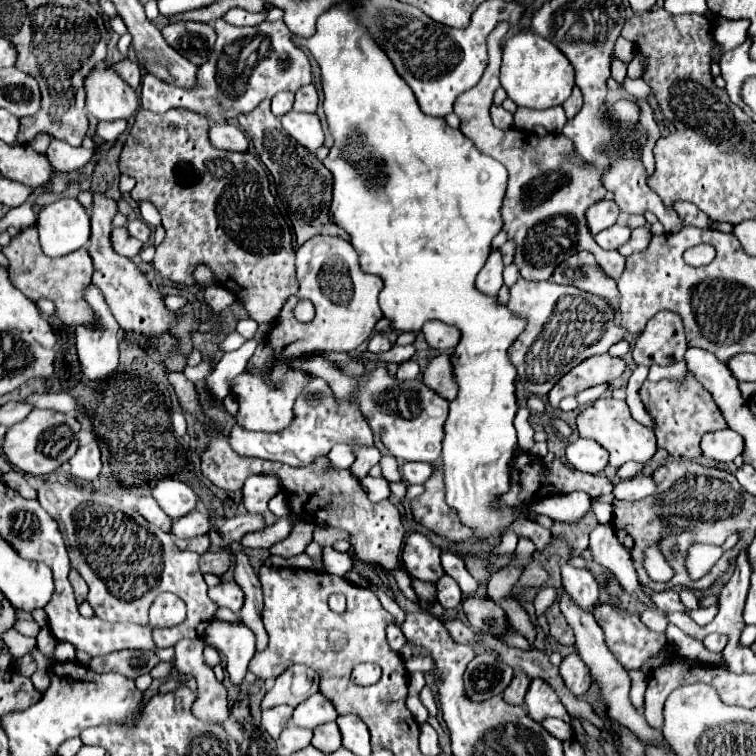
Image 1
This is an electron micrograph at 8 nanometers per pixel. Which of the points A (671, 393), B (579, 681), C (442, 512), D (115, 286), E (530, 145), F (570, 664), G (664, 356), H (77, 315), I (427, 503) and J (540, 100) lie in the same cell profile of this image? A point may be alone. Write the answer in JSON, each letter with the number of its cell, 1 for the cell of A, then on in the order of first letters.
{"A":1,"B":2,"C":3,"D":4,"E":5,"F":2,"G":6,"H":7,"I":3,"J":8}

